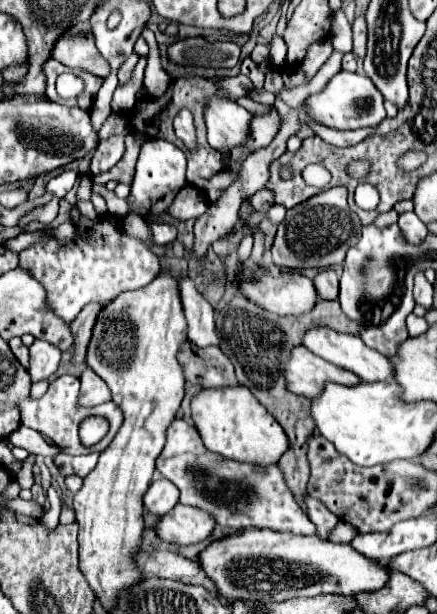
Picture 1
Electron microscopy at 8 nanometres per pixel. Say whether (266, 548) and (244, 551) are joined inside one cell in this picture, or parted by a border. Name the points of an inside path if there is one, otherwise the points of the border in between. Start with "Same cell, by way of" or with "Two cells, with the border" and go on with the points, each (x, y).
Same cell, by way of (255, 551)

